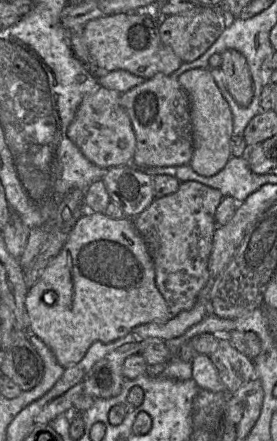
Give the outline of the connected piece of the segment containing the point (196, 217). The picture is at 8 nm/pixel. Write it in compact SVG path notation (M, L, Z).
M182 182L175 193L155 198L142 213L132 218L152 258L155 283L171 316L190 310L208 281L208 260L218 226L215 212L223 197L218 189L200 182Z

